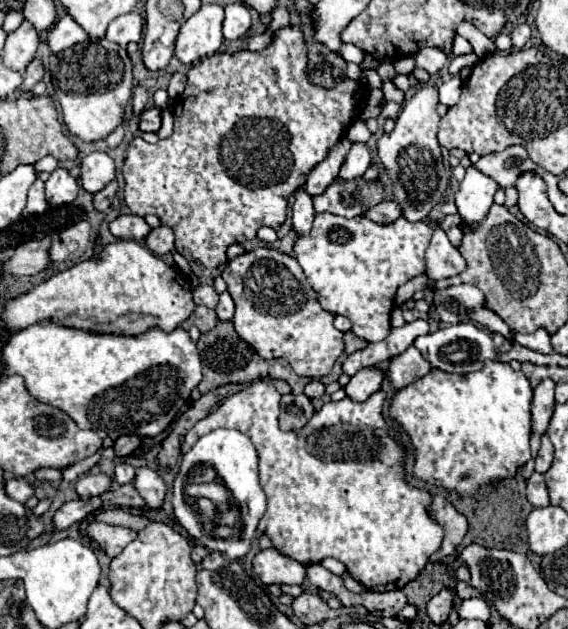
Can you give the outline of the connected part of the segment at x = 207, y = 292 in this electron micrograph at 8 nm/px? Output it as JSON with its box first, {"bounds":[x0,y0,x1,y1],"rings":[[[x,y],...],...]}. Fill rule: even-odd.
{"bounds":[193,284,219,308],"rings":[[[199,284],[197,288],[193,288],[193,302],[195,304],[203,304],[203,306],[209,306],[209,308],[215,308],[217,300],[219,300],[219,296],[213,290],[213,286]]]}

